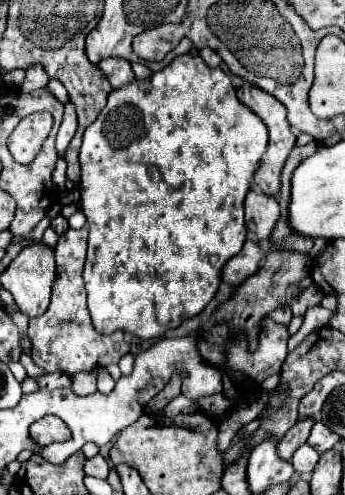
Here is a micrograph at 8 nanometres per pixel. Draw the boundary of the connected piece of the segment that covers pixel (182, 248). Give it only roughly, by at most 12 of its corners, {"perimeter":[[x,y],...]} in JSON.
{"perimeter":[[182,55],[84,132],[100,334],[164,336],[246,240],[268,130]]}

